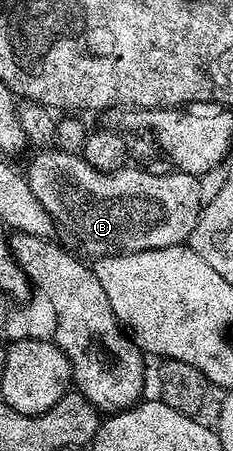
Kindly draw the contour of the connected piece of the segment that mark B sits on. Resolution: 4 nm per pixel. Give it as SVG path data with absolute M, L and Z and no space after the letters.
M60 148L52 149L38 149L35 156L29 162L29 167L23 170L23 175L29 186L35 194L35 200L39 202L46 209L46 212L53 218L54 223L58 227L61 226L86 250L87 253L93 254L92 256L110 255L110 254L125 254L143 252L149 249L161 249L168 246L180 246L188 239L190 232L195 228L197 218L201 214L202 203L200 200L200 184L198 182L198 175L196 174L183 174L180 172L172 172L165 176L153 176L146 168L122 168L120 170L96 170L91 168L91 164L87 164L87 160L80 153L68 154L65 150Z

